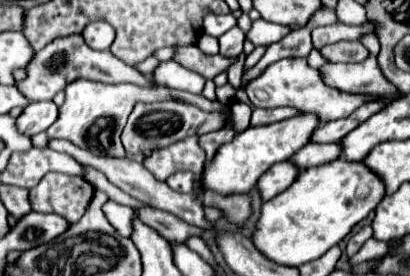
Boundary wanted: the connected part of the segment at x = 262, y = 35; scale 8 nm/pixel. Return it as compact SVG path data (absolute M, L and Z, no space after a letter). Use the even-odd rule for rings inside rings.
M256 20L252 24L252 30L246 34L256 46L258 44L264 44L264 46L270 46L278 40L282 40L286 34L290 34L292 28L290 26L280 26L280 24L272 24L272 22L266 22L266 20Z

